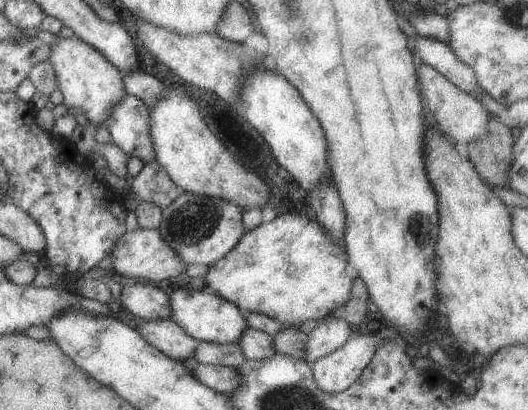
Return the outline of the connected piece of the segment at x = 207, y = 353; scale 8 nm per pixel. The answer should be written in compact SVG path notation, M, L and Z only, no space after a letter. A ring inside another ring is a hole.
M200 341L194 350L193 360L199 364L226 366L233 369L246 361L236 343L215 344Z

